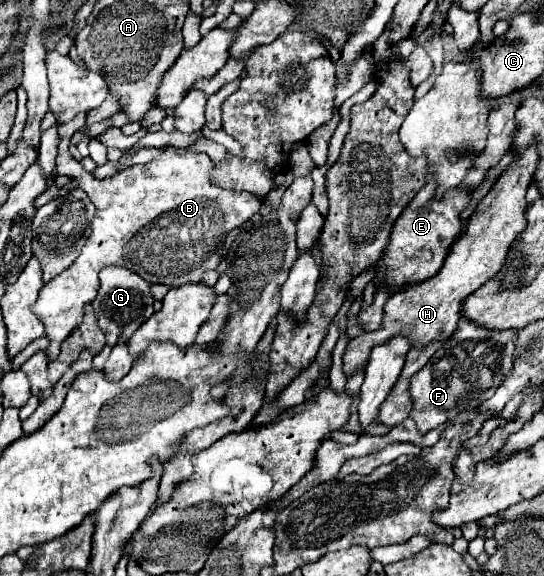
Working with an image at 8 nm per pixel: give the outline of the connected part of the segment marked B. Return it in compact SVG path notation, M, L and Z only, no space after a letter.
M61 139L56 157L56 173L70 175L80 183L96 207L92 235L86 239L76 261L40 289L34 313L44 321L50 347L48 359L60 353L60 343L82 323L84 305L92 303L98 291L98 271L104 265L120 265L138 273L148 283L180 287L200 281L208 269L220 263L220 247L228 233L252 219L262 199L252 193L222 189L210 179L214 163L206 153L194 149L162 149L160 157L146 165L132 165L114 177L96 179L68 151L70 139Z

